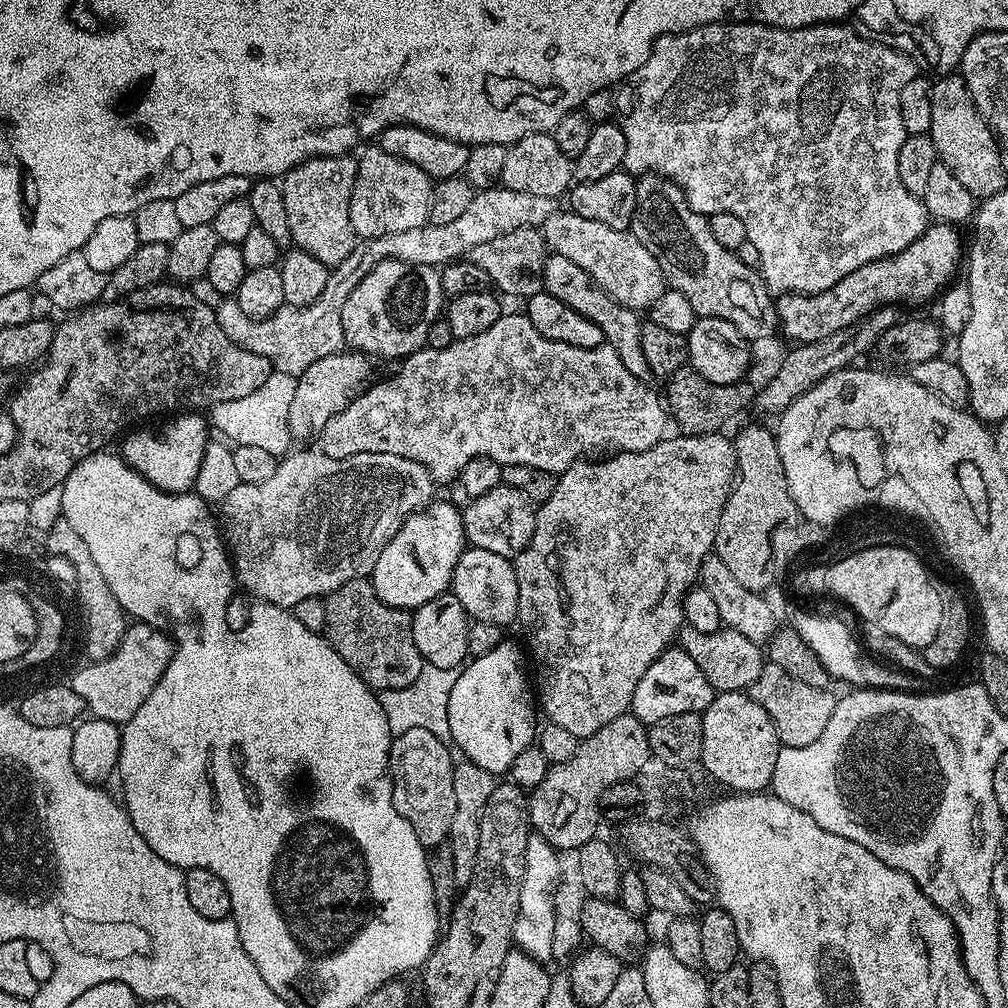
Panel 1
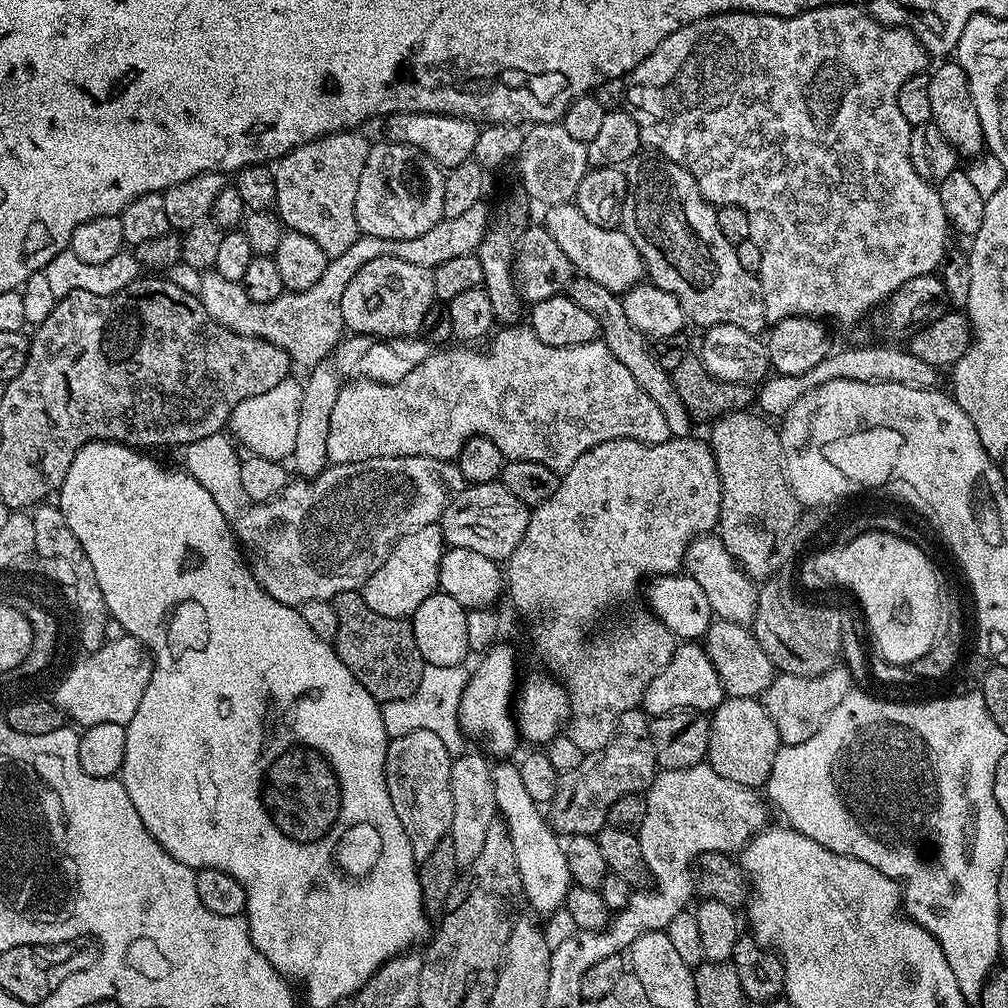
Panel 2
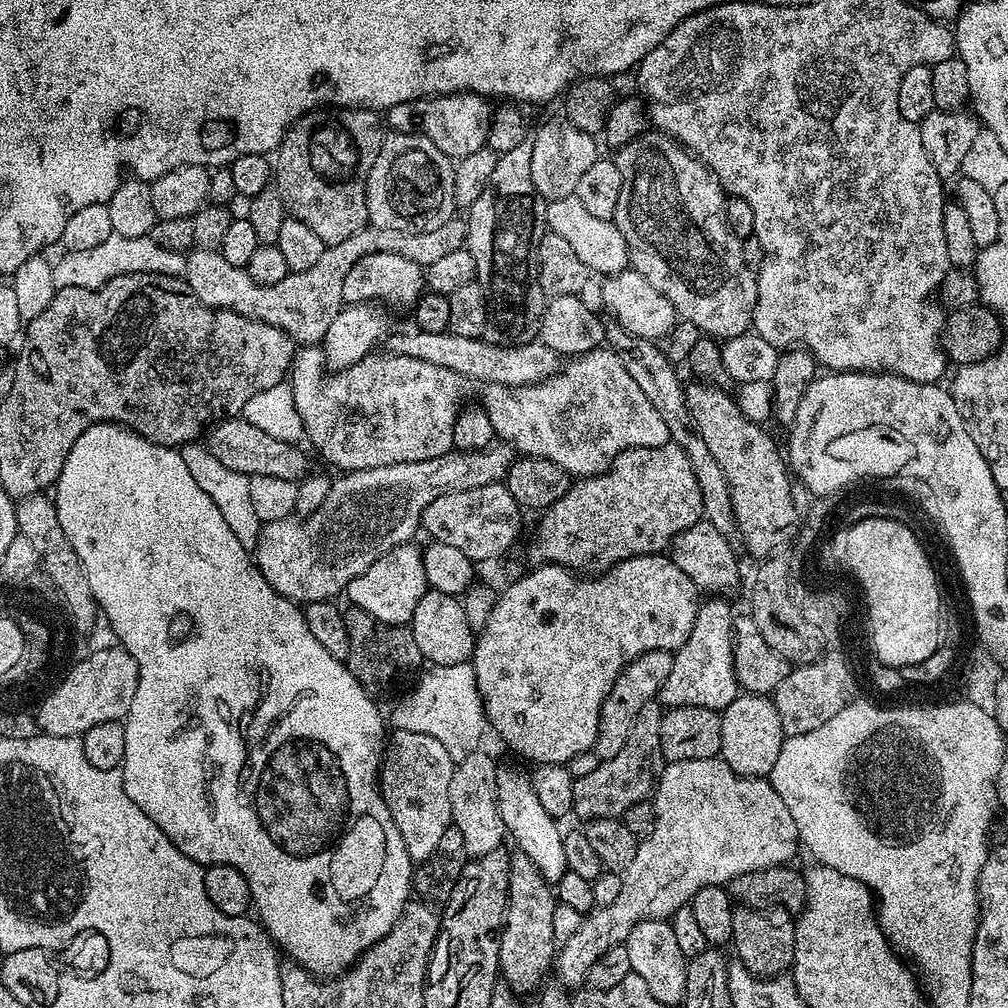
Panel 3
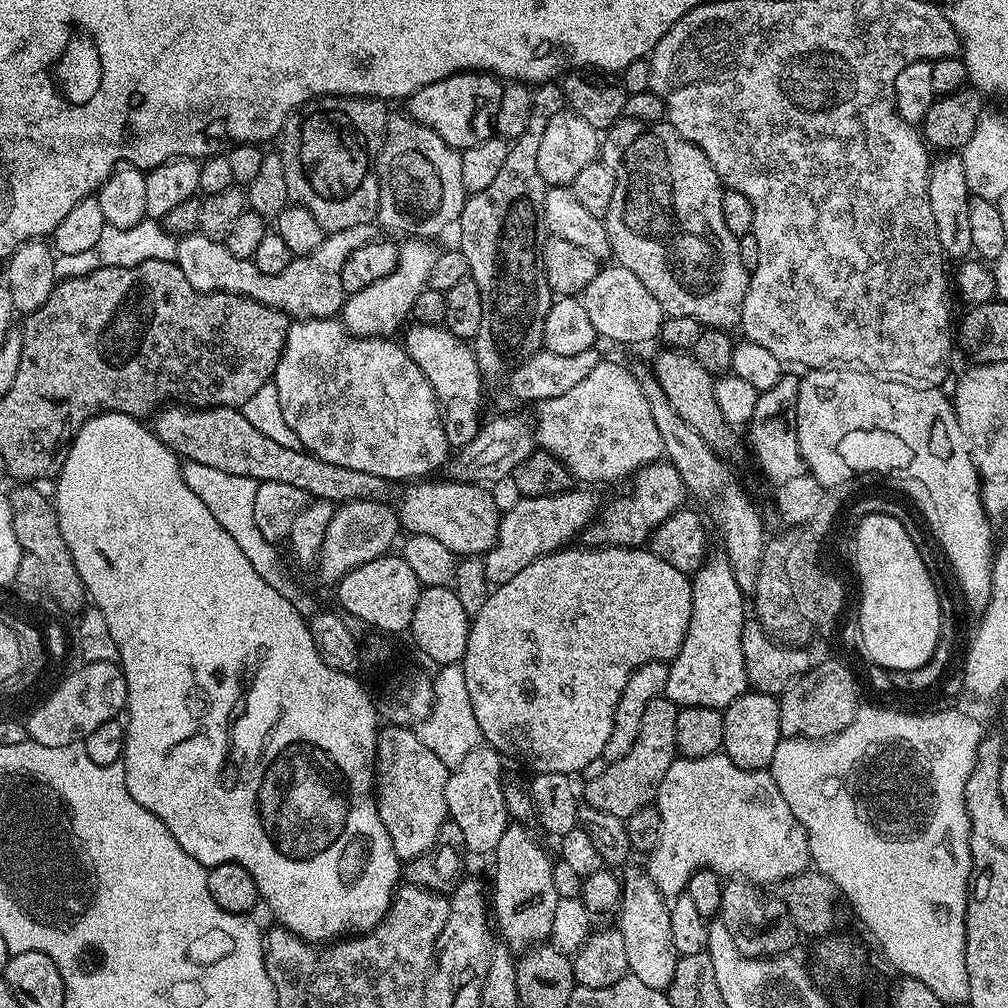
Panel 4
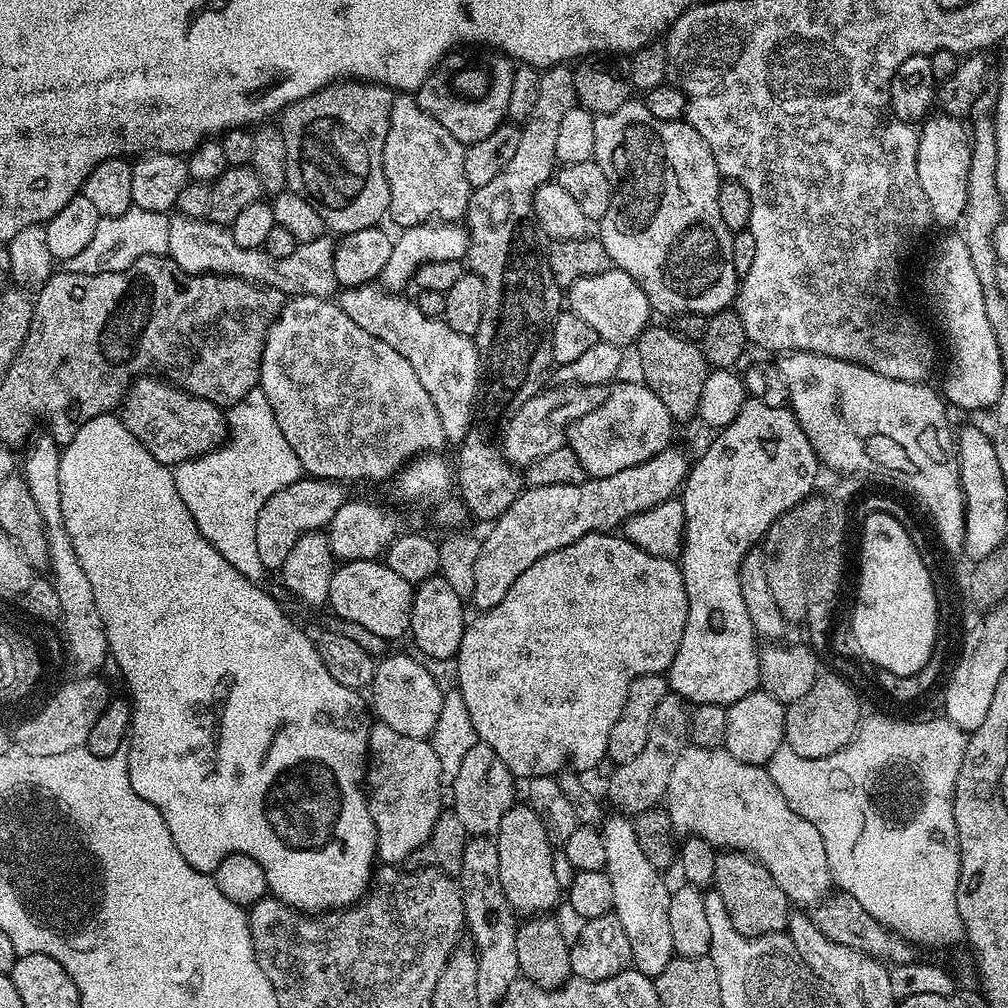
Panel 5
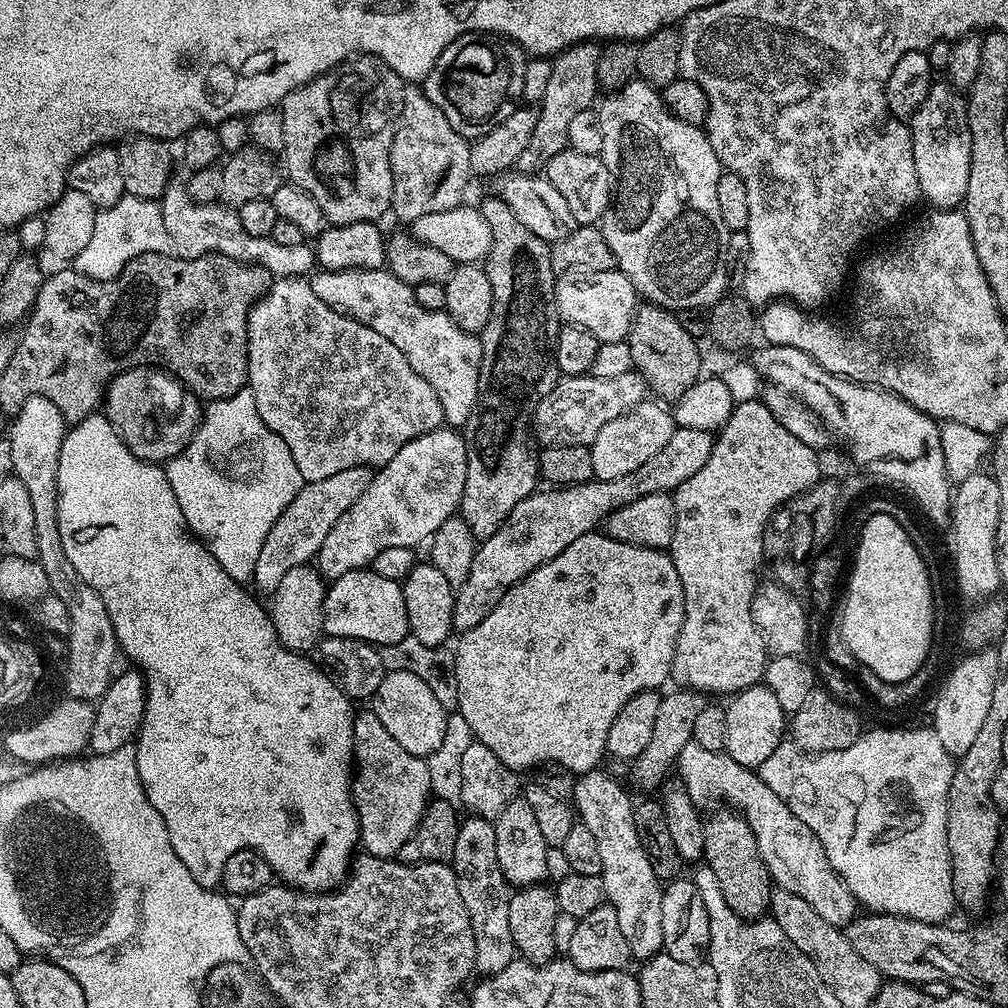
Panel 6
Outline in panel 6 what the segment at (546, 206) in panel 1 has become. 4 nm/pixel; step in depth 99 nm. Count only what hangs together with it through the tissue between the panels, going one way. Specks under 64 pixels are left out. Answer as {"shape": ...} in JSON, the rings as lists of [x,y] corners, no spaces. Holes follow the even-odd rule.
{"shape":[[[183,183],[169,184],[158,203],[162,210],[162,222],[166,222],[166,230],[170,233],[172,252],[184,260],[193,260],[209,254],[225,256],[243,264],[262,266],[270,270],[276,278],[285,276],[304,278],[317,267],[315,251],[307,243],[298,246],[278,246],[278,242],[274,242],[271,236],[254,238],[254,234],[249,234],[242,226],[235,210],[219,203],[194,202]]]}

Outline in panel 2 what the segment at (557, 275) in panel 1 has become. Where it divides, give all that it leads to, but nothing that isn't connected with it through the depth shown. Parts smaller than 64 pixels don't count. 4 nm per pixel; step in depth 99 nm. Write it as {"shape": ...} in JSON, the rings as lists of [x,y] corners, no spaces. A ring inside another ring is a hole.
{"shape":[[[577,275],[569,282],[566,294],[574,302],[578,302],[578,306],[582,306],[582,310],[594,314],[594,318],[600,323],[600,336],[610,350],[610,354],[614,354],[614,358],[618,358],[618,362],[622,362],[622,366],[626,366],[626,370],[630,370],[634,382],[638,382],[638,386],[642,386],[642,390],[646,390],[646,394],[650,394],[654,406],[658,406],[658,410],[662,410],[662,418],[666,418],[669,437],[691,437],[693,435],[692,426],[694,426],[693,415],[688,412],[682,399],[679,398],[672,381],[672,373],[667,372],[662,366],[658,366],[658,362],[654,362],[649,337],[642,335],[639,330],[630,326],[630,318],[626,318],[623,299],[617,293],[606,290],[606,286],[594,282],[594,278],[586,278],[581,275]]]}

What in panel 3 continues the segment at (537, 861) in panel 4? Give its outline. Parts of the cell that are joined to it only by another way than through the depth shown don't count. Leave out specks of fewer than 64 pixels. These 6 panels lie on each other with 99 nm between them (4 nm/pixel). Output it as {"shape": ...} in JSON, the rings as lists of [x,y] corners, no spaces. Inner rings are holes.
{"shape":[[[519,850],[511,853],[510,859],[510,882],[508,883],[508,905],[504,911],[504,926],[500,929],[500,976],[503,983],[511,988],[516,994],[528,992],[532,994],[537,991],[545,983],[546,977],[549,975],[550,969],[553,967],[558,945],[555,942],[553,931],[553,915],[558,903],[554,888],[548,883],[537,866],[534,866],[530,858]]]}

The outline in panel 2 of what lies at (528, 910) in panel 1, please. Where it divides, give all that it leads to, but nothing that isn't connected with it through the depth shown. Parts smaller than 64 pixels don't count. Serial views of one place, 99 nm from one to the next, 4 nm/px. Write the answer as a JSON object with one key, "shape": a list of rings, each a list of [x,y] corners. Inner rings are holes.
{"shape":[[[502,760],[495,763],[492,777],[494,778],[496,808],[510,830],[514,854],[518,856],[523,897],[542,916],[549,916],[565,905],[568,891],[572,887],[563,843],[545,816],[541,805],[536,804],[527,793],[520,769],[513,761]]]}

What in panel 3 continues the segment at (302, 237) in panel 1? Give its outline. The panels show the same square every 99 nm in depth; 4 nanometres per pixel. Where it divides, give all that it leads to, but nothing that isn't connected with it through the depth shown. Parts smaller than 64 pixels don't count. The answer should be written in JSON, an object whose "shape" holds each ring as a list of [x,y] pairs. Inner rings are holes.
{"shape":[[[333,108],[305,112],[284,133],[284,140],[274,153],[274,186],[280,192],[287,215],[306,222],[325,246],[343,242],[350,234],[369,227],[366,210],[366,178],[386,132],[375,111],[366,108]]]}

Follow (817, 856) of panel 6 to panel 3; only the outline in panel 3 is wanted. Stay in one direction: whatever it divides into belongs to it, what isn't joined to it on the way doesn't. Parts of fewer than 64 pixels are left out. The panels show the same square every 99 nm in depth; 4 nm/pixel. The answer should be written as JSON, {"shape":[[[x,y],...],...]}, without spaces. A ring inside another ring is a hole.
{"shape":[[[719,758],[715,760],[673,760],[667,767],[668,769],[665,772],[663,769],[659,773],[654,785],[654,807],[656,810],[654,830],[650,830],[650,834],[645,840],[637,843],[634,862],[630,862],[630,866],[626,866],[626,870],[622,873],[622,891],[618,894],[617,900],[610,902],[610,906],[593,907],[592,911],[583,917],[581,925],[574,935],[567,939],[565,944],[559,945],[554,961],[554,976],[556,972],[555,979],[569,990],[583,989],[588,983],[590,966],[594,966],[594,962],[602,954],[606,954],[606,950],[624,943],[630,934],[630,930],[634,930],[634,926],[638,926],[638,922],[643,920],[668,920],[679,908],[689,907],[694,894],[698,894],[698,890],[702,890],[711,884],[727,885],[734,878],[738,878],[742,874],[763,872],[766,868],[779,868],[787,865],[795,858],[796,848],[799,849],[801,847],[798,826],[794,826],[794,817],[790,815],[790,810],[786,810],[786,802],[782,802],[782,798],[778,798],[778,790],[774,790],[771,779],[754,776],[737,776],[736,773],[730,770],[730,766]]]}

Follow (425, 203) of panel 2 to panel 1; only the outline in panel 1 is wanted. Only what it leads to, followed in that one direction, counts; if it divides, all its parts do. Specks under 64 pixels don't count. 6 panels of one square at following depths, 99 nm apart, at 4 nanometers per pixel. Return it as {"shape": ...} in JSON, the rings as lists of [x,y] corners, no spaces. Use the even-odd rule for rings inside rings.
{"shape":[[[379,146],[368,147],[363,149],[364,153],[359,153],[356,161],[354,190],[350,194],[350,226],[354,226],[357,237],[360,240],[382,238],[382,234],[398,234],[398,230],[414,230],[418,226],[427,224],[434,183],[432,177],[418,170],[414,162],[394,158],[394,154],[386,154],[386,150],[382,150]]]}

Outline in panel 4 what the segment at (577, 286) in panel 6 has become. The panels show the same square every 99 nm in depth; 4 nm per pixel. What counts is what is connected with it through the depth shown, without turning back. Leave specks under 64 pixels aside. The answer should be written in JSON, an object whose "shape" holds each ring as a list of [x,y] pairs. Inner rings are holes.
{"shape":[[[619,266],[601,267],[597,271],[594,282],[586,286],[582,294],[586,314],[590,314],[590,322],[594,322],[597,337],[617,340],[620,344],[644,344],[647,340],[655,341],[660,335],[660,327],[666,319],[662,306],[658,306],[658,298],[638,282],[635,274]]]}

